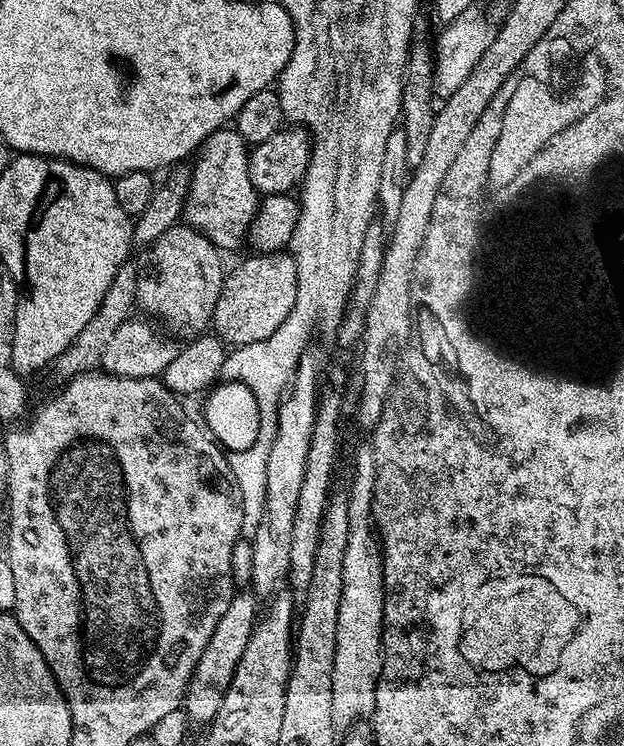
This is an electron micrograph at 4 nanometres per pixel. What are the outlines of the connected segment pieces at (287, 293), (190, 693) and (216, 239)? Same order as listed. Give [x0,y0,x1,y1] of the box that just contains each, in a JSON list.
[[210,251,298,346],[182,591,258,725],[183,126,262,248]]

